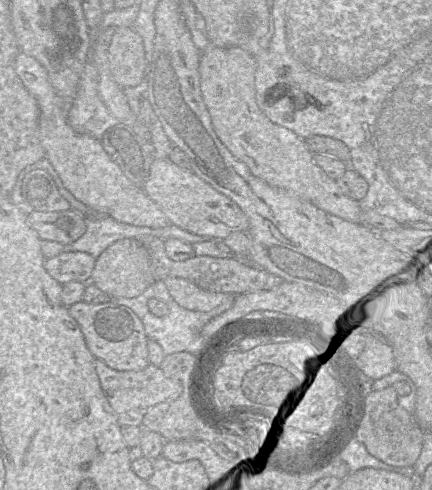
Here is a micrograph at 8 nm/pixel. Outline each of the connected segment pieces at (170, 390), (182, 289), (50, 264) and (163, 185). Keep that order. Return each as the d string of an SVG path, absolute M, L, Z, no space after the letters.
M95 359L95 370L101 389L121 427L142 427L143 418L150 408L163 402L174 401L183 392L183 387L179 382L168 378L160 367L152 364L137 372L117 371L101 360Z
M167 277L163 281L177 304L189 311L209 312L227 299L235 301L235 298L239 296L209 292L182 278Z
M63 252L45 259L47 273L61 285L71 281L90 282L96 259L86 252Z
M154 159L149 176L143 185L143 190L160 207L172 225L194 235L224 240L235 232L247 231L249 228L249 220L246 214L234 201L215 190L204 180L180 168L168 159Z

